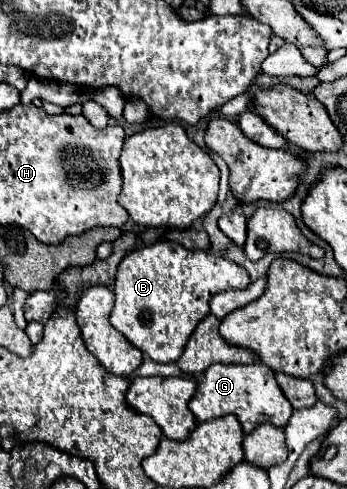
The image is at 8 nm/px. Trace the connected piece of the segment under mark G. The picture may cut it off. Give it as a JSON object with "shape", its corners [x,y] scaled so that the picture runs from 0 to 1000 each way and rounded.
{"shape":[[[752,740],[602,748],[585,761],[585,777],[568,789],[568,806],[556,810],[545,834],[573,863],[671,847],[689,855],[706,888],[718,888],[752,867],[787,867],[798,875],[821,875],[844,847],[839,826],[827,822],[827,814],[816,814],[816,802],[793,781],[793,761]]]}

